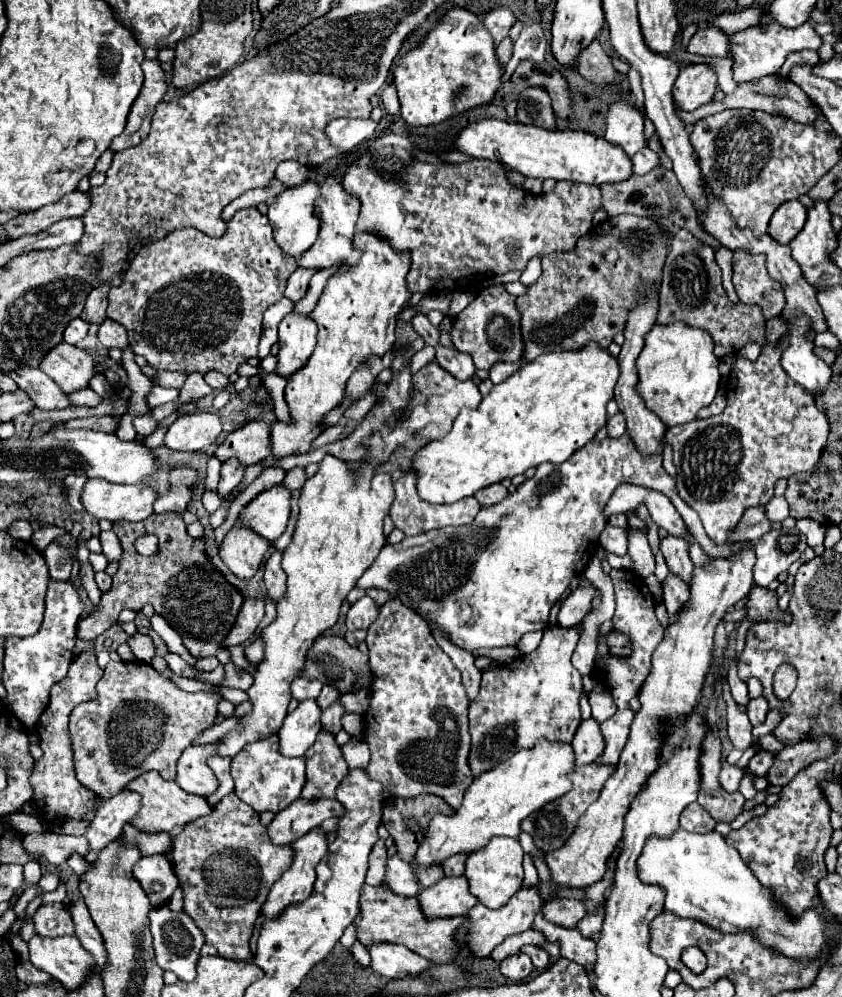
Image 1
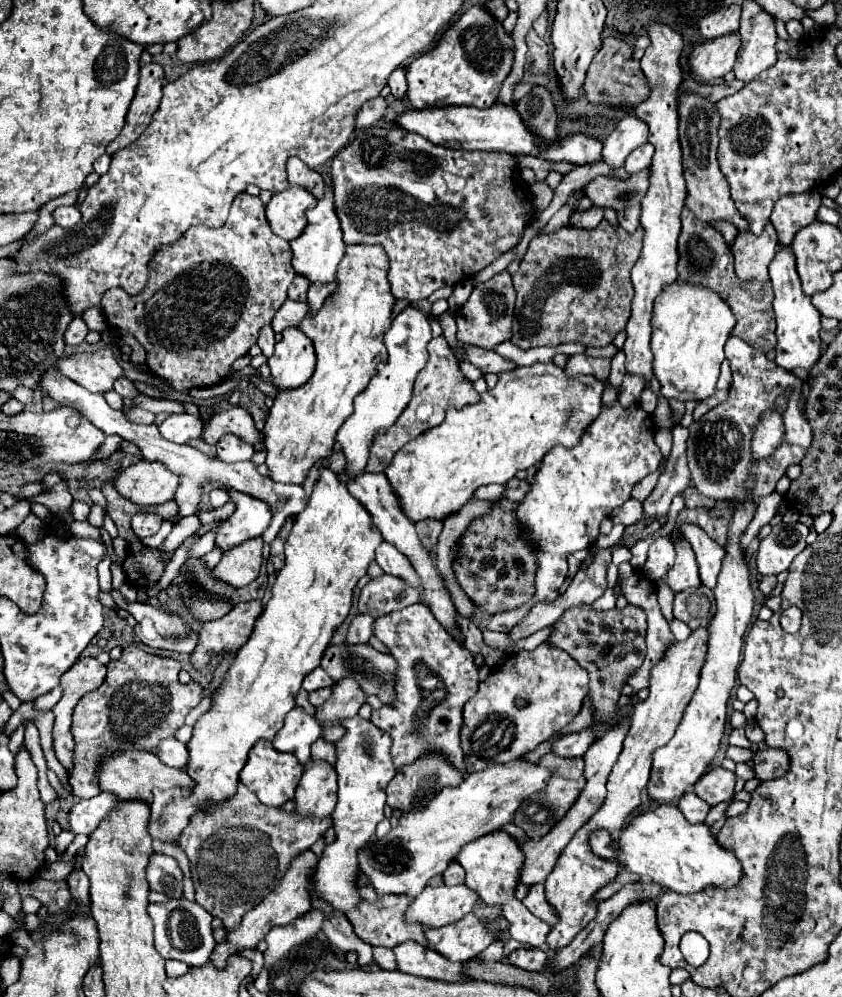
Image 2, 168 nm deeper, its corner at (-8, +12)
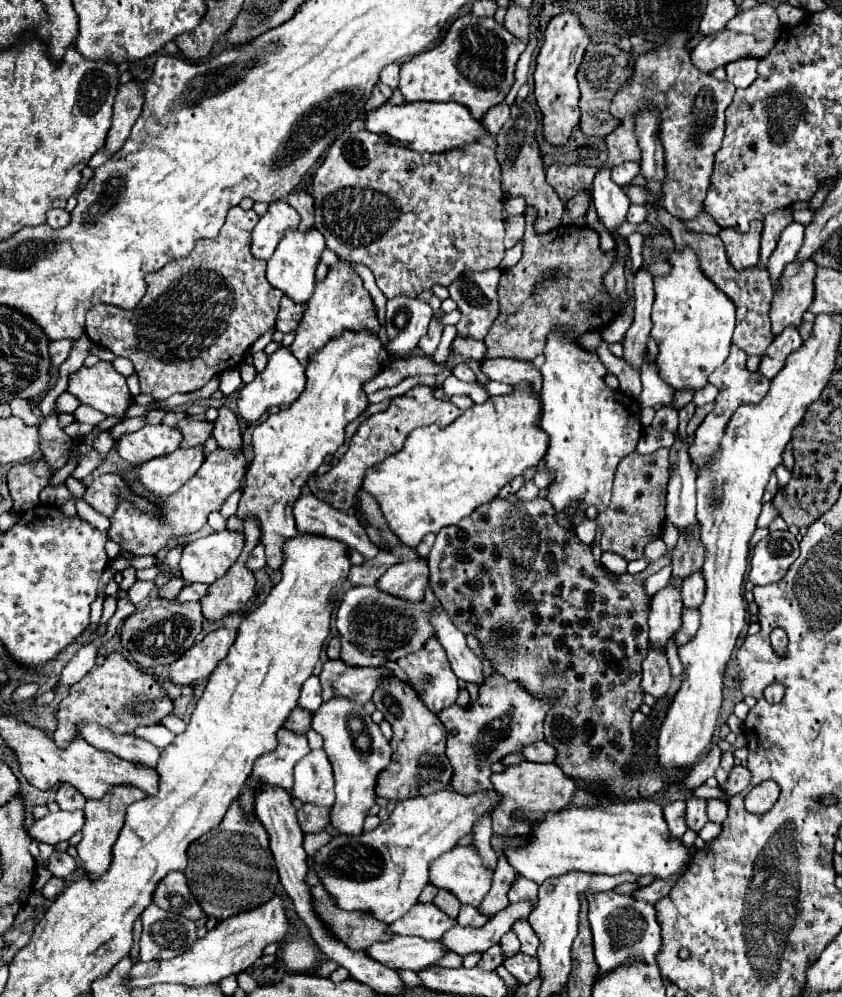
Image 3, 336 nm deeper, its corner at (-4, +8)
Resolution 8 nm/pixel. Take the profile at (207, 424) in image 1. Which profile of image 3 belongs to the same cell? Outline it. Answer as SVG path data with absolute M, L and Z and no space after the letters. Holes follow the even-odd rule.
M145 425L141 431L121 435L117 441L117 453L133 463L141 465L155 457L163 457L179 449L181 433L167 425Z

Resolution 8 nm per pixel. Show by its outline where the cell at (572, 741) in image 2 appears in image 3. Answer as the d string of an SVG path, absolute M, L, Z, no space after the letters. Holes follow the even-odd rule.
M545 741L529 743L529 747L525 747L525 751L519 751L519 755L523 755L525 761L533 761L533 763L553 763L555 761L555 749Z

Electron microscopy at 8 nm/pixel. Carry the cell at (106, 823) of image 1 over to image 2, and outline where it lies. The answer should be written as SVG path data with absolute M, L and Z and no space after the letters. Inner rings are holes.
M103 791L97 797L79 801L69 813L71 833L91 835L93 829L97 829L97 823L101 823L101 819L105 819L105 815L109 815L109 811L117 807L117 803L119 799L111 791Z

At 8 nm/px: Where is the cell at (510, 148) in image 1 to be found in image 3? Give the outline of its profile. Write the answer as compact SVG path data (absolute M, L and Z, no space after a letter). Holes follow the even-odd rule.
M389 101L383 103L375 111L365 111L365 129L377 135L387 135L393 141L403 143L403 147L409 147L419 153L443 153L459 145L475 143L479 135L485 135L485 129L481 127L481 121L473 119L469 109L465 109L459 103L429 103L429 101L417 101L417 103L401 103L391 105Z

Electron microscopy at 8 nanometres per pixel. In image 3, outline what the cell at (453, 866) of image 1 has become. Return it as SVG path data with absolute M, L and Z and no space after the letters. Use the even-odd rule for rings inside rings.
M439 891L433 903L435 903L435 907L441 907L441 911L445 911L451 919L457 919L461 903L455 899L455 895L451 895L449 891Z

